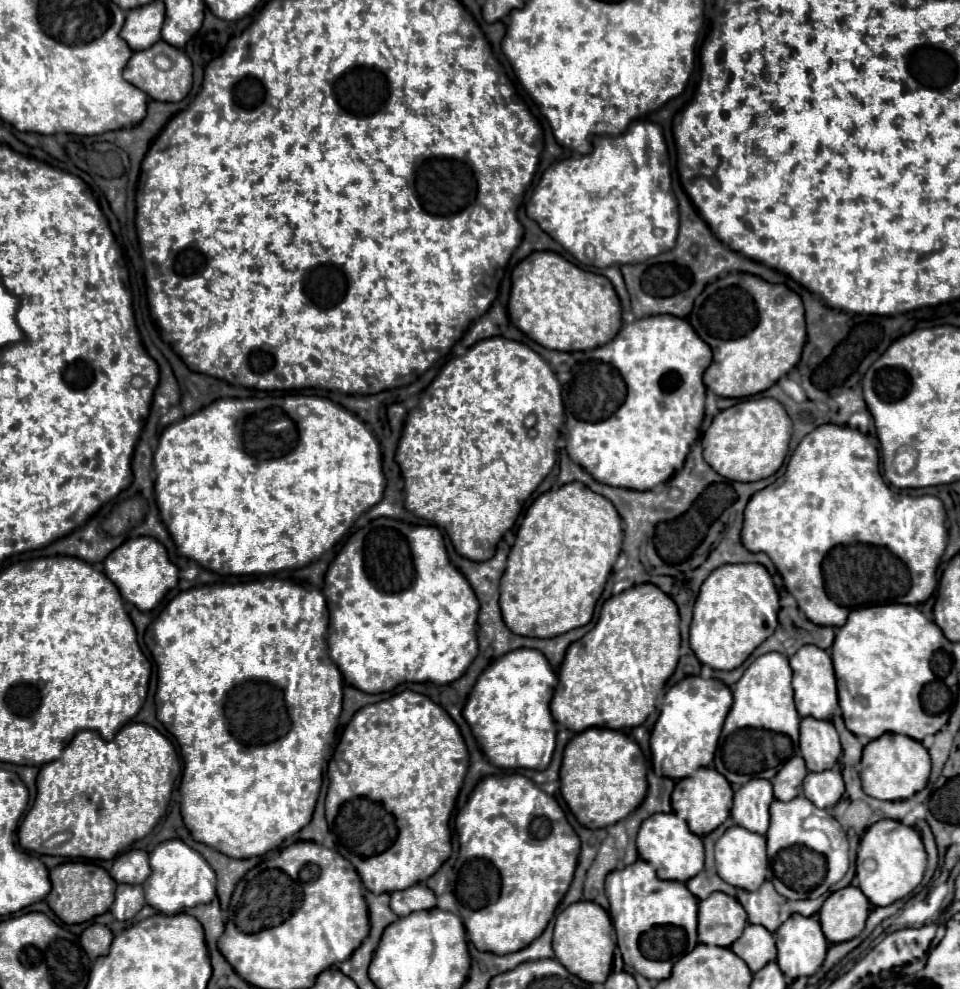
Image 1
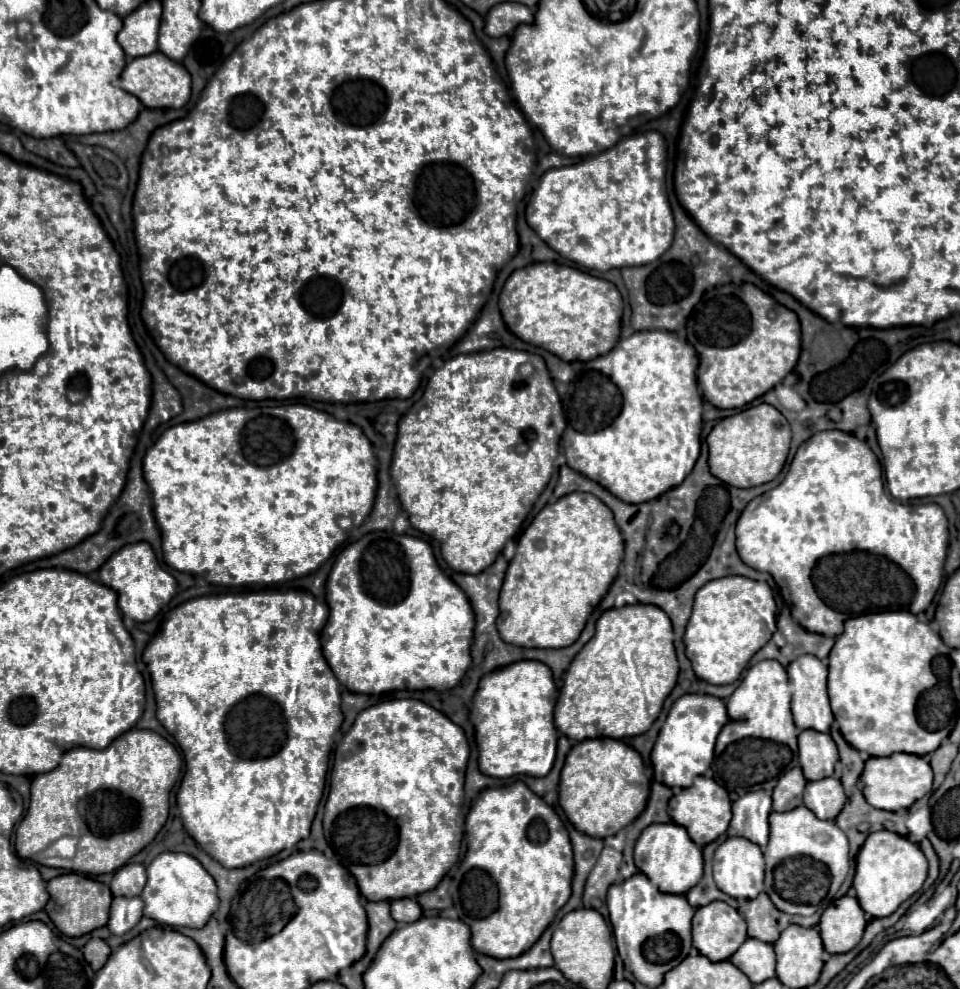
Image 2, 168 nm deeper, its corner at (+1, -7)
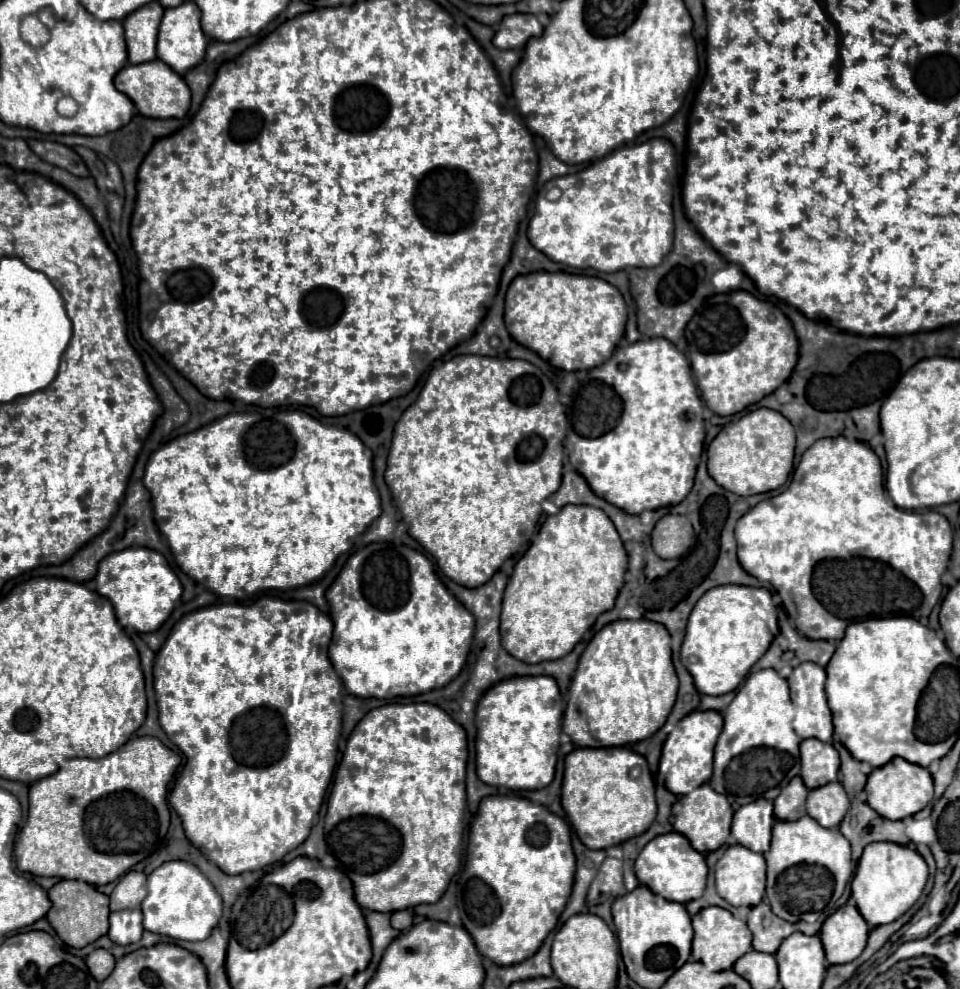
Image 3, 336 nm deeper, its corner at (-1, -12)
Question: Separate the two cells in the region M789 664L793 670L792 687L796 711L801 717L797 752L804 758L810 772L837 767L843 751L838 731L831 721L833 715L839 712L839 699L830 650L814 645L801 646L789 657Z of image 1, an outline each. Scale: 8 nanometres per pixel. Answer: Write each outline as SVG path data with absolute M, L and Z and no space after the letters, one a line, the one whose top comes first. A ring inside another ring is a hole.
M801 646L791 657L789 664L793 670L792 687L796 711L800 717L814 717L817 720L831 720L839 712L836 675L831 660L830 650L818 646Z
M801 717L797 752L810 772L837 767L842 754L838 731L831 720Z

